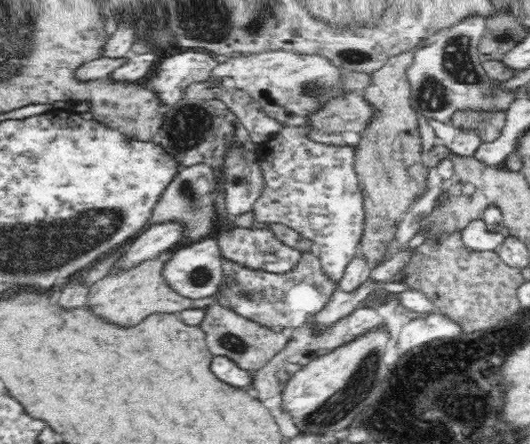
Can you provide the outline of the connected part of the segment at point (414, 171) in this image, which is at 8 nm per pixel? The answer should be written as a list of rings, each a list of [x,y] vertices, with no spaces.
[[[422,39],[418,47],[400,52],[398,55],[392,56],[378,71],[373,72],[369,85],[360,92],[364,100],[370,104],[372,114],[368,125],[361,132],[362,137],[356,144],[357,155],[360,155],[362,161],[356,161],[356,174],[359,178],[359,187],[362,189],[365,207],[365,223],[366,229],[359,243],[358,254],[368,263],[378,263],[384,259],[388,243],[394,239],[396,233],[396,223],[403,221],[406,213],[410,208],[412,199],[416,199],[424,189],[426,189],[426,171],[422,165],[422,138],[418,133],[417,114],[410,103],[410,84],[408,84],[407,69],[412,65],[414,59],[413,52],[421,48],[428,40]]]

